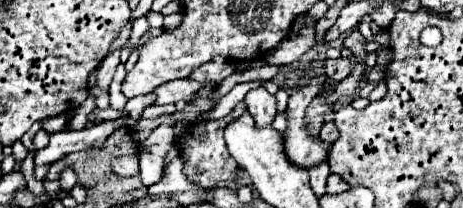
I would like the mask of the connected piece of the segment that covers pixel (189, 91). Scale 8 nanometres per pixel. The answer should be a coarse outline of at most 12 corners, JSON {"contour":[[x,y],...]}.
{"contour":[[173,80],[155,90],[157,104],[175,104],[197,96],[203,84]]}

